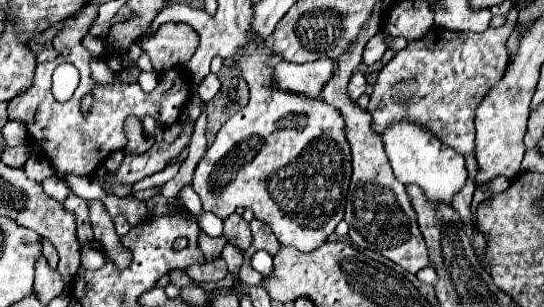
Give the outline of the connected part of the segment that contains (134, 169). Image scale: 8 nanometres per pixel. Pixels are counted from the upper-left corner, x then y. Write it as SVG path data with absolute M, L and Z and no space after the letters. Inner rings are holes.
M186 119L188 127L184 127L184 135L180 135L174 143L156 143L152 149L148 149L144 155L126 155L120 169L110 177L112 183L128 183L134 185L136 181L162 171L170 161L174 161L190 143L190 137L194 133L194 121Z

